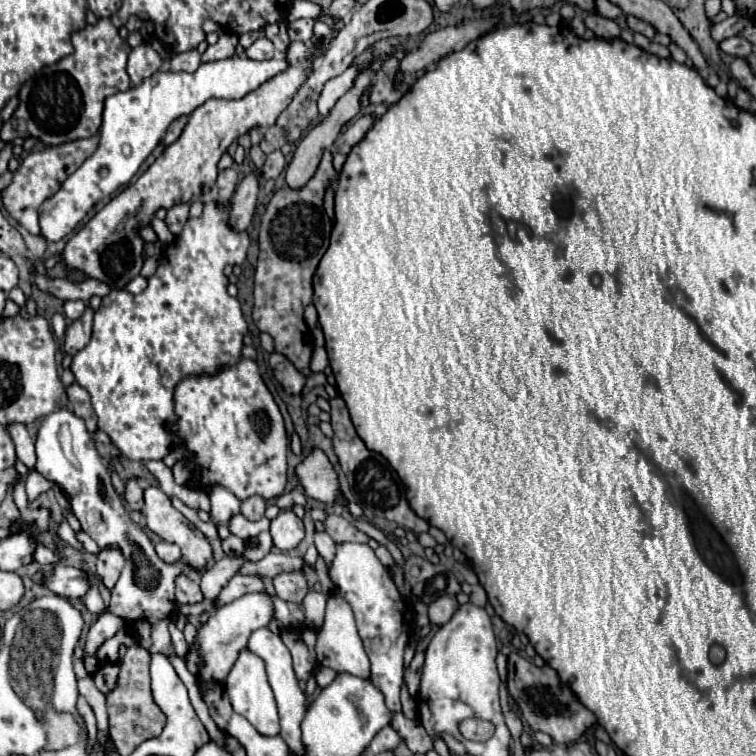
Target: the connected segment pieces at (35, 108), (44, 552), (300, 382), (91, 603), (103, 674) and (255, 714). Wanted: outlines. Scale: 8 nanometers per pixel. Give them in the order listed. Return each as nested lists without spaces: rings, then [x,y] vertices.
[[[107,17],[97,19],[95,25],[85,25],[83,29],[75,31],[71,35],[71,43],[71,55],[45,67],[21,85],[19,107],[5,123],[1,133],[3,141],[13,141],[15,137],[35,137],[45,145],[63,145],[93,137],[101,127],[105,97],[131,89],[131,81],[125,71],[131,47],[119,37],[117,27],[113,27]]]
[[[38,540],[36,541],[36,549],[35,553],[33,554],[35,561],[40,564],[53,564],[58,561],[56,553],[48,549]]]
[[[271,353],[269,365],[273,369],[275,379],[283,385],[283,389],[289,395],[299,395],[301,393],[301,389],[305,385],[305,377],[295,369],[295,365],[291,365],[291,361],[287,361],[281,353]]]
[[[91,575],[91,589],[87,591],[87,595],[85,595],[83,601],[85,601],[87,609],[89,609],[91,613],[95,613],[95,615],[101,615],[101,613],[107,611],[103,599],[101,599],[101,595],[99,595],[99,589],[97,589],[97,579],[95,579],[93,575]]]
[[[111,663],[111,665],[99,665],[97,671],[93,673],[93,679],[95,679],[95,685],[101,693],[109,693],[113,687],[115,687],[115,677],[119,673],[119,665],[117,663]]]
[[[243,649],[235,661],[235,665],[231,667],[227,681],[225,681],[225,691],[229,695],[231,707],[233,711],[237,711],[239,715],[247,717],[251,725],[255,725],[255,729],[259,729],[259,733],[263,735],[279,735],[279,715],[277,715],[277,705],[275,705],[275,697],[271,693],[271,687],[267,683],[267,673],[265,673],[265,663],[259,655],[251,653],[249,649]]]

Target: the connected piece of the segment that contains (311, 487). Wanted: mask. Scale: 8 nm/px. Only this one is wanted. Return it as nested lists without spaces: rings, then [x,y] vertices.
[[[313,449],[297,467],[295,467],[297,481],[303,493],[319,503],[333,505],[333,503],[347,503],[339,487],[337,471],[329,463],[327,455],[321,449]]]

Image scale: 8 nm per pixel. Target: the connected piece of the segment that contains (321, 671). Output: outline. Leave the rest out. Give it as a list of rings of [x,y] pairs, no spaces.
[[[319,667],[317,671],[315,671],[315,677],[317,677],[317,683],[319,683],[319,687],[327,687],[335,677],[337,677],[337,673],[333,671],[333,669],[327,669],[327,667]]]

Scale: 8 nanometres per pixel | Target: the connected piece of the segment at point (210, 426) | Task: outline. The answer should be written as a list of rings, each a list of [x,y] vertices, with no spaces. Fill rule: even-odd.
[[[241,357],[235,365],[221,367],[215,375],[187,375],[175,387],[173,407],[177,421],[169,427],[169,431],[173,431],[181,439],[181,445],[185,445],[189,451],[171,467],[177,485],[199,487],[205,493],[209,493],[215,485],[221,485],[239,501],[253,495],[271,501],[283,493],[287,484],[289,435],[279,407],[265,387],[259,367],[253,359]]]

